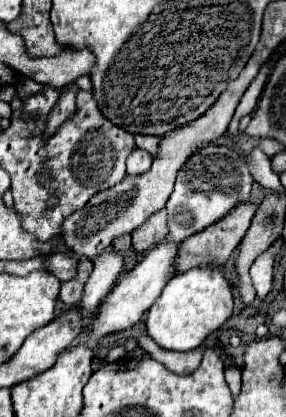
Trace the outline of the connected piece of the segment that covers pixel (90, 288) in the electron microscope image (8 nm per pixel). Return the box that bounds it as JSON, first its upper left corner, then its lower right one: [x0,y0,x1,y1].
[81,254,125,314]

